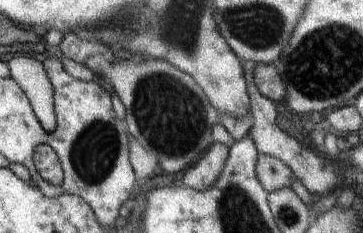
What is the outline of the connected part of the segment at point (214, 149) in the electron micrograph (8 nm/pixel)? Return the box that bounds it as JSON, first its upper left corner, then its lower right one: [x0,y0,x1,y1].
[184,142,229,190]

